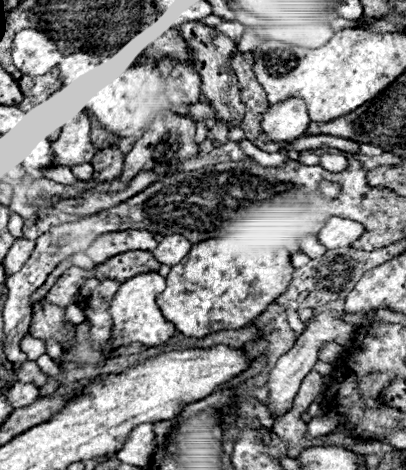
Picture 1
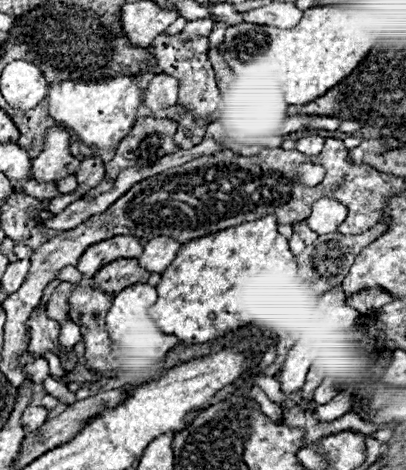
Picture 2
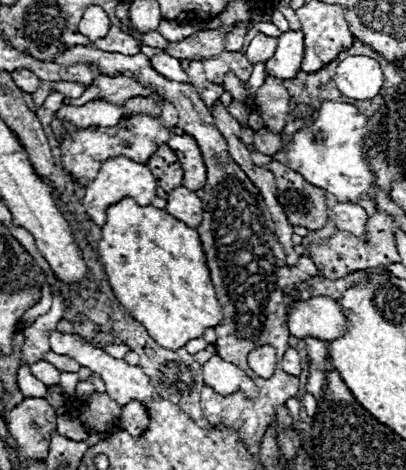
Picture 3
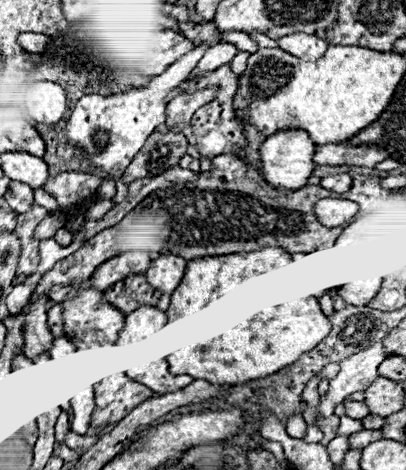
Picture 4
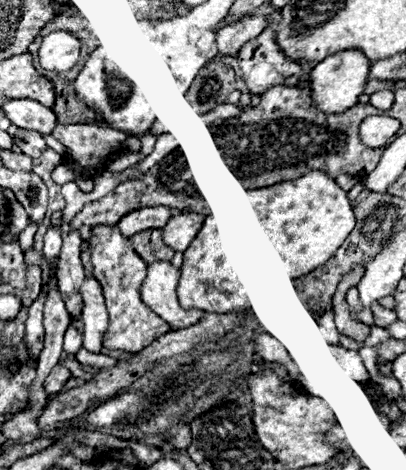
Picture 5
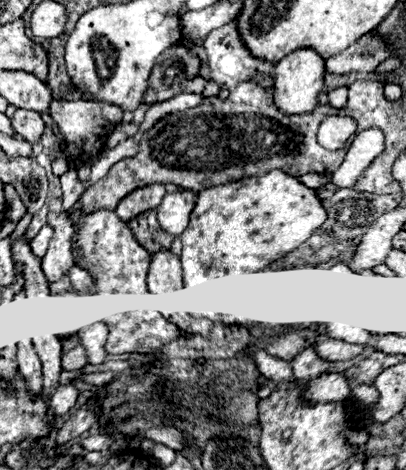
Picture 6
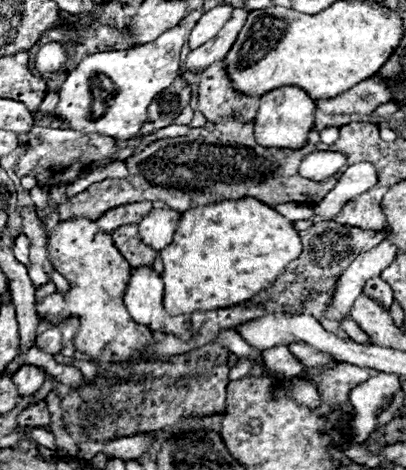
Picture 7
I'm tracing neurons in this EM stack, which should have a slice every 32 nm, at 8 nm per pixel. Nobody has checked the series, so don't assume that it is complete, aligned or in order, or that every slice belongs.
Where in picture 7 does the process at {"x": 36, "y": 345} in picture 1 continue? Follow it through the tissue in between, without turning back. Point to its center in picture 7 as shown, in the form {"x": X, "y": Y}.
{"x": 51, "y": 342}

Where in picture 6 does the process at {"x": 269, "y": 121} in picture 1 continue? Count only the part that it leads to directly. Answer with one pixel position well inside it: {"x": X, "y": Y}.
{"x": 301, "y": 77}

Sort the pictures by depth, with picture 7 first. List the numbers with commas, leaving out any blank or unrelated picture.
7, 6, 5, 4, 3, 2, 1

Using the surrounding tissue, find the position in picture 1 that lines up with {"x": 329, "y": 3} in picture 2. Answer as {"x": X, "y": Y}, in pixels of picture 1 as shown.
{"x": 361, "y": 27}

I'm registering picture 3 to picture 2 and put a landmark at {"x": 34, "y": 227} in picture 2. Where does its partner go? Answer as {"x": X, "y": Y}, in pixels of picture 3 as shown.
{"x": 216, "y": 85}

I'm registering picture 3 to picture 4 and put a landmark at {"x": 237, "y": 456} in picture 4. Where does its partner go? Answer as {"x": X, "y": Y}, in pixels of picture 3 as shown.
{"x": 31, "y": 271}

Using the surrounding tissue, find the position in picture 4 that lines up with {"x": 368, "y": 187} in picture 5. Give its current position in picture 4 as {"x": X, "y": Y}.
{"x": 342, "y": 297}

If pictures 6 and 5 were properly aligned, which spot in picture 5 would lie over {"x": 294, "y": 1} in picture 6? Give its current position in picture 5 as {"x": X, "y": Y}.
{"x": 340, "y": 6}

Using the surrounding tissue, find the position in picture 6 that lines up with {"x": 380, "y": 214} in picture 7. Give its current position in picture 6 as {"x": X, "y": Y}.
{"x": 391, "y": 180}

